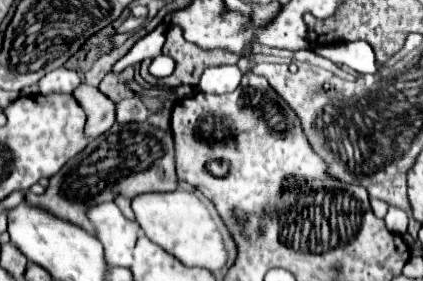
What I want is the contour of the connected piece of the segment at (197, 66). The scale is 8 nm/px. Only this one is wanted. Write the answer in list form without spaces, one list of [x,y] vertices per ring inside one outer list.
[[[170,26],[166,32],[166,44],[162,48],[165,55],[176,60],[176,70],[168,78],[154,78],[148,70],[150,59],[140,63],[140,76],[158,88],[176,88],[180,84],[198,86],[200,76],[210,66],[224,66],[224,64],[238,64],[242,54],[234,54],[230,50],[198,50],[192,42],[182,38],[180,26]]]

